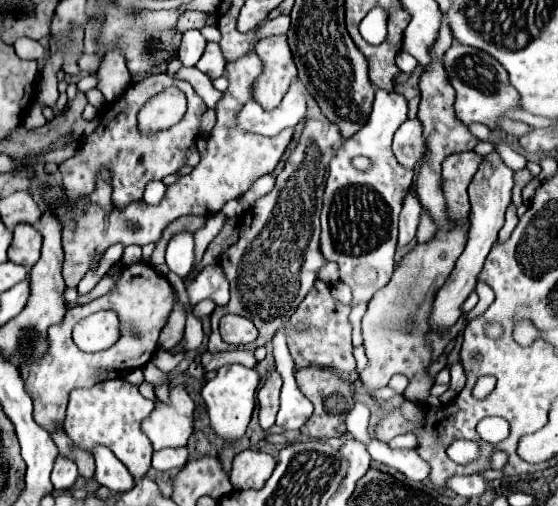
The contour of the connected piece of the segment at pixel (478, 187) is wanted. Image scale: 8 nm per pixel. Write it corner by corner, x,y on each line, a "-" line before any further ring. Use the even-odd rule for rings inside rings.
494,150
492,154
484,156
478,172
474,174
468,194
470,194
470,230
468,230
468,240
464,246
464,252
460,254
460,258
456,260
456,266
452,270
452,274
448,276
448,280
444,282
444,286
436,292
434,304
432,304
432,312
428,318
430,324
430,332
432,330
440,330
440,328
450,328
456,324
456,320
462,316
460,312
460,304
470,296
470,292
476,286
476,276
492,248
492,244
498,238
498,230
504,224
504,212
506,206
512,200
512,186
514,186
514,170
508,168
504,164
504,160
500,160
500,154

